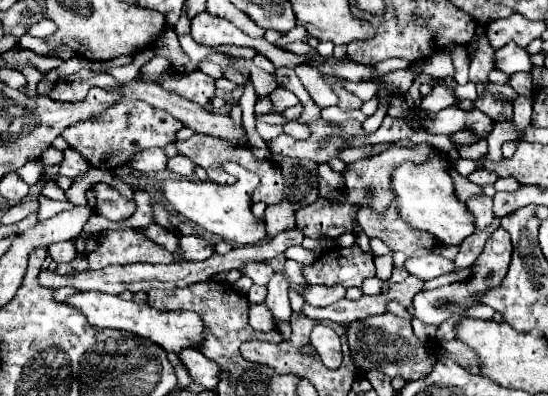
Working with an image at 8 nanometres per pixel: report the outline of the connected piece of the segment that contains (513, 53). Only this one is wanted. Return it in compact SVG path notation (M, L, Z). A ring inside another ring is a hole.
M514 41L496 51L496 69L512 75L518 71L532 71L532 61L526 49L518 47Z

